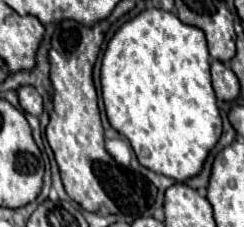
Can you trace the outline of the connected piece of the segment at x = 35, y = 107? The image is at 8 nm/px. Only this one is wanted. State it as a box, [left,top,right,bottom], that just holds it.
[17,85,43,117]

